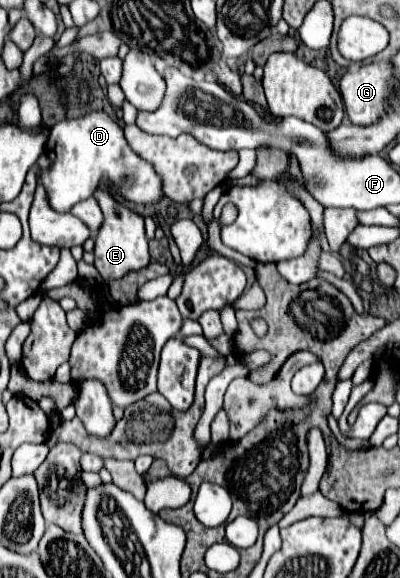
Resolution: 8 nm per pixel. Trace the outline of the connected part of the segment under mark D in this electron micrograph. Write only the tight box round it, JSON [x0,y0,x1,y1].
[41,110,165,212]

